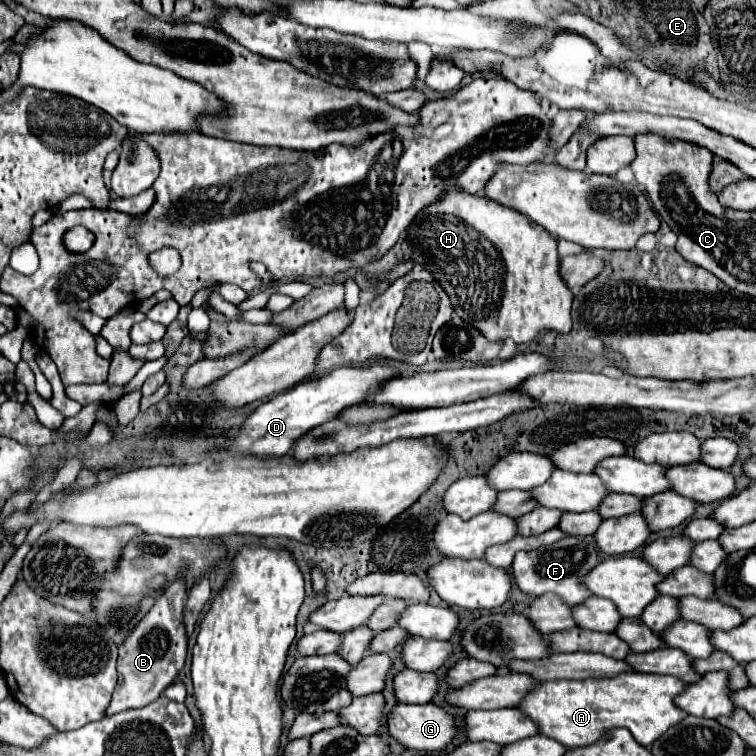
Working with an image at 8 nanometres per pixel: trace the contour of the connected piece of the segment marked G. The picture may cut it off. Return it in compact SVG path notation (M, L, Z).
M397 704L389 714L387 714L387 732L391 738L395 738L401 746L413 748L419 752L435 752L443 750L451 740L455 738L455 722L453 718L439 706L435 704Z

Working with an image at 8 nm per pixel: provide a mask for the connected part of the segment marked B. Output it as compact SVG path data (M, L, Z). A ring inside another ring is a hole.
M175 578L163 592L163 596L155 602L155 606L147 612L147 616L129 634L129 638L119 646L117 658L119 682L113 692L113 700L105 710L107 716L129 708L143 708L155 702L183 668L187 656L187 632L183 624L185 598L187 598L185 578Z

